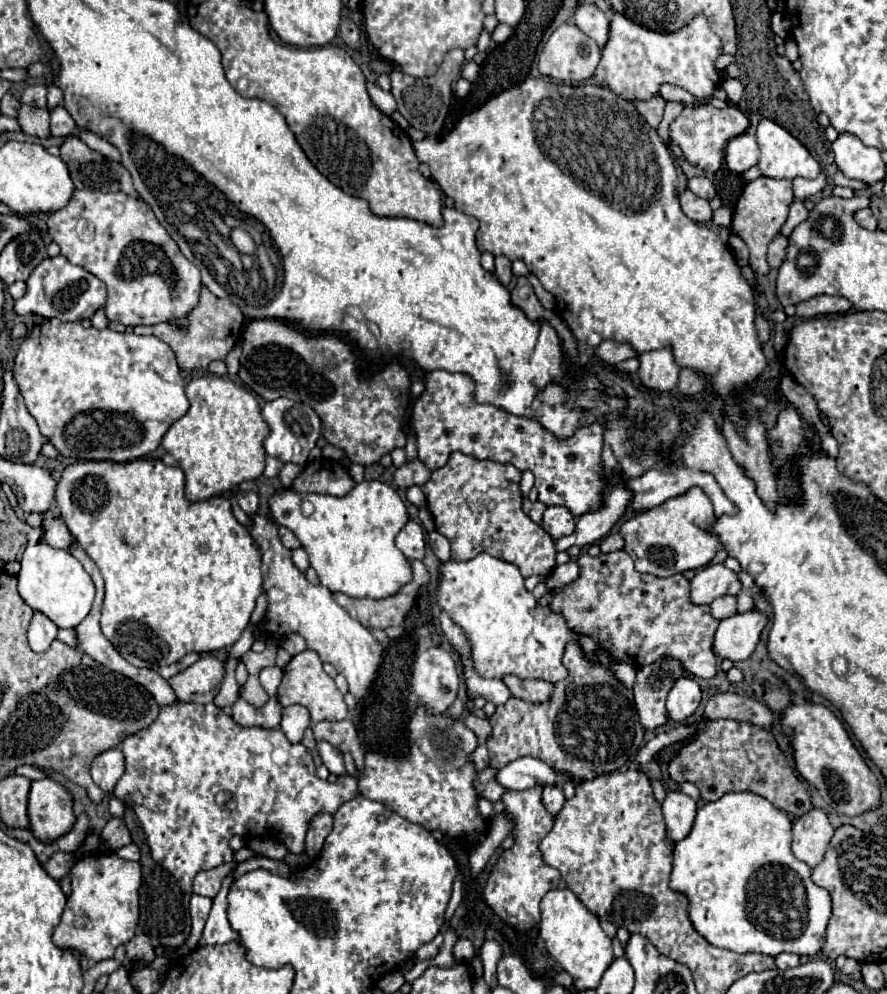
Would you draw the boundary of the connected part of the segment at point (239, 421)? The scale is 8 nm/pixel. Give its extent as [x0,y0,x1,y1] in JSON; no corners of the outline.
[162,375,268,501]

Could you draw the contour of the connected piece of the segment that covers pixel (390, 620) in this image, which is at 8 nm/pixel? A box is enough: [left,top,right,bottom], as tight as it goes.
[334,561,430,629]

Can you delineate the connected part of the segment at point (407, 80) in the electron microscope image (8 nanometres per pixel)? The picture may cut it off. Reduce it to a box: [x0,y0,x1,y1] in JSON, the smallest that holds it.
[390,49,466,135]

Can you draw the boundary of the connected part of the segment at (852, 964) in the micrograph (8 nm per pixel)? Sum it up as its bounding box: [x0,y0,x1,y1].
[838,957,862,975]

